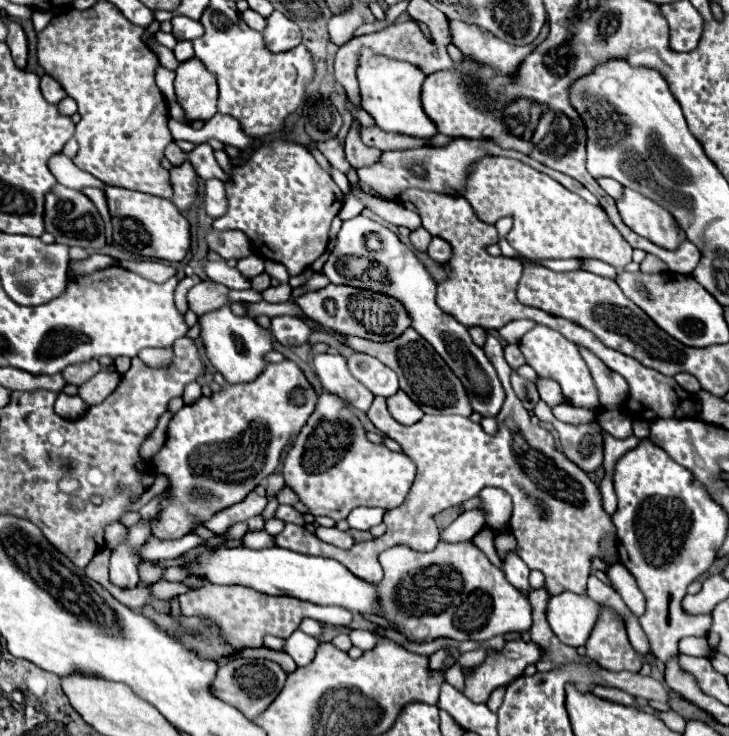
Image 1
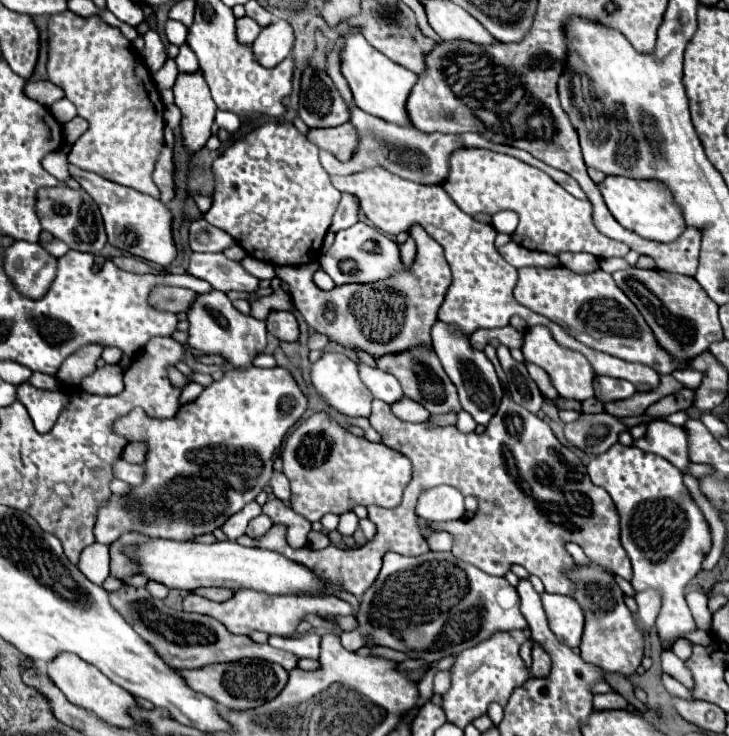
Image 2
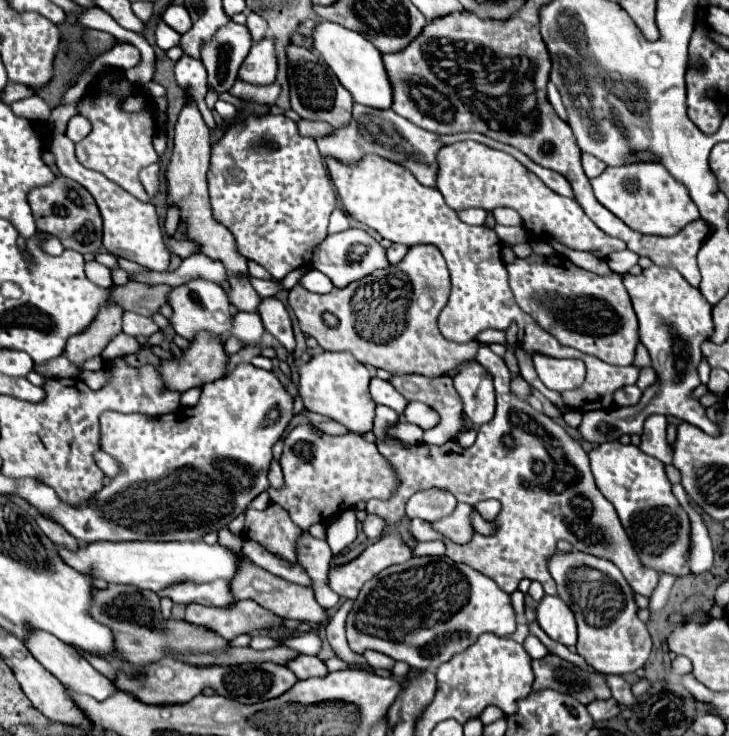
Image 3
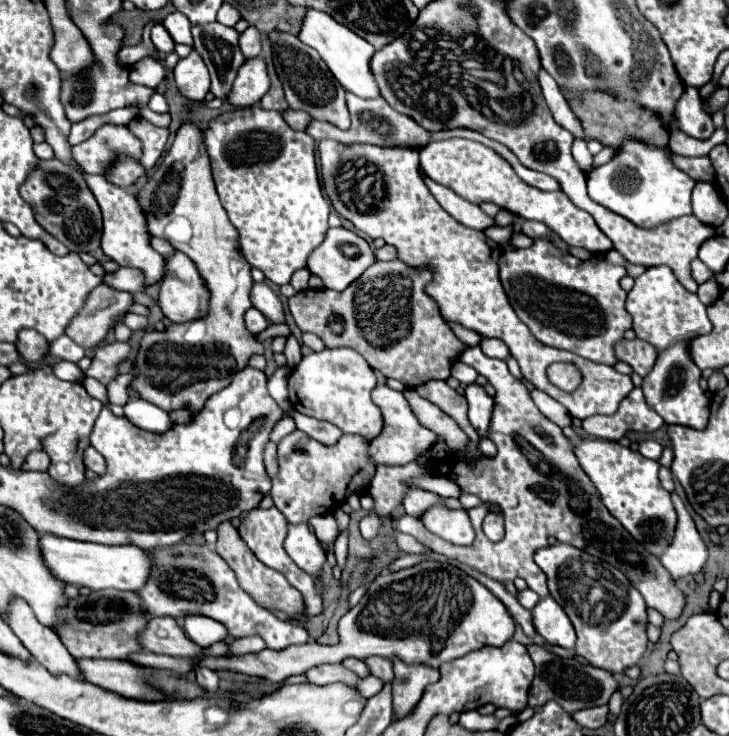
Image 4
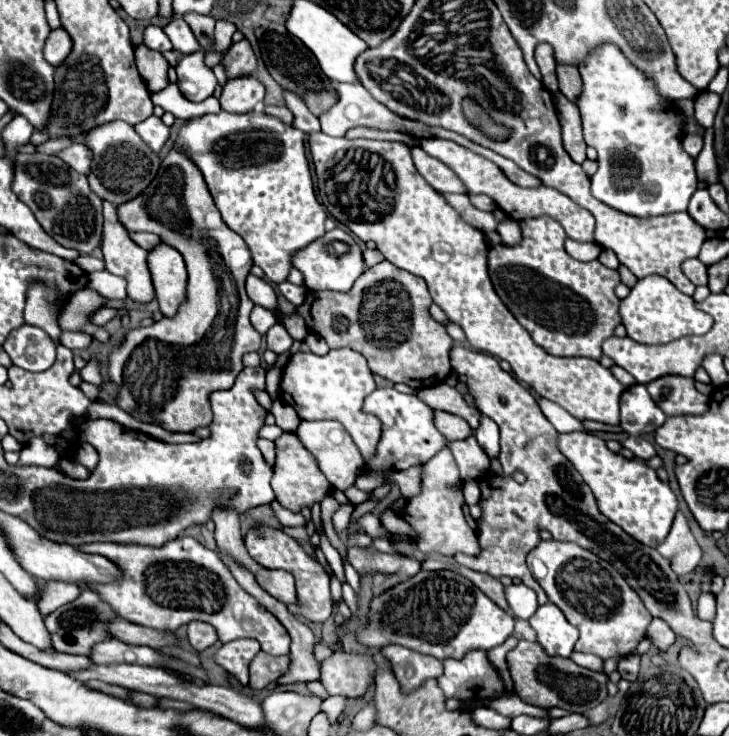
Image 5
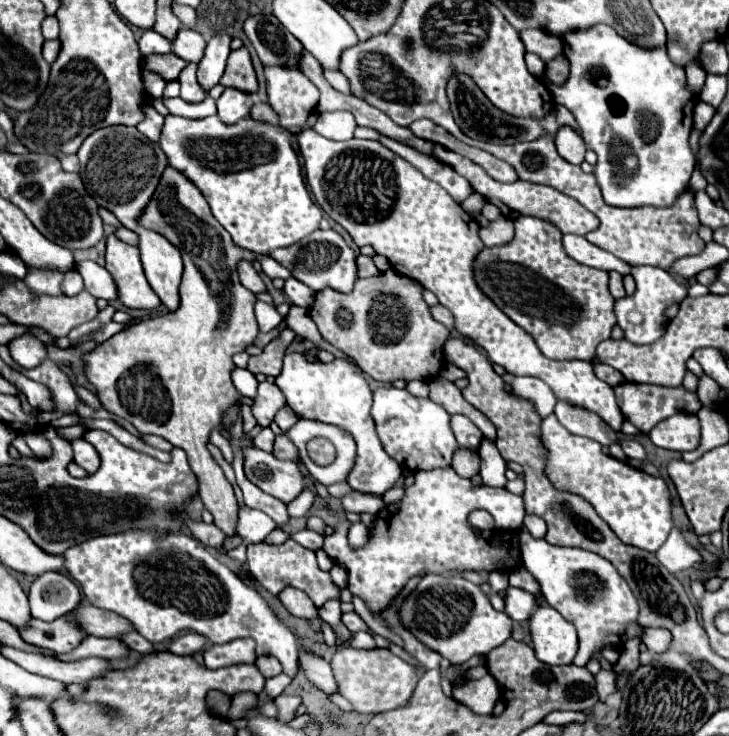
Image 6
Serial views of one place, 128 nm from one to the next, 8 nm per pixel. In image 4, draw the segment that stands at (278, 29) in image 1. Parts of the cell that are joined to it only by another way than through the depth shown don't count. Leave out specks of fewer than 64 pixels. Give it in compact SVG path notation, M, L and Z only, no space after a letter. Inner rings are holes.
M262 58L246 60L232 84L232 92L226 96L232 106L254 106L270 88L270 78L266 74L266 64Z

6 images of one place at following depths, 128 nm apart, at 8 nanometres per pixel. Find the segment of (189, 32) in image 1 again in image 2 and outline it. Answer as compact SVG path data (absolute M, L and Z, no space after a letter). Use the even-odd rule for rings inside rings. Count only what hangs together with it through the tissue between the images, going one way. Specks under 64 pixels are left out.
M168 20L166 26L164 26L164 32L166 32L166 38L170 44L176 44L176 46L182 46L186 42L186 34L188 34L188 28L176 20Z

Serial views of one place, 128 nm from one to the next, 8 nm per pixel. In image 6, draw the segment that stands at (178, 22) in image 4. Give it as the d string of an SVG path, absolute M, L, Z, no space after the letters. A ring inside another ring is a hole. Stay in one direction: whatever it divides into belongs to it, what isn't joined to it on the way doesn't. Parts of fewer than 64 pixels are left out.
M182 28L172 44L172 50L176 56L180 56L186 62L194 62L194 64L198 64L202 60L204 48L206 48L204 38L190 28Z

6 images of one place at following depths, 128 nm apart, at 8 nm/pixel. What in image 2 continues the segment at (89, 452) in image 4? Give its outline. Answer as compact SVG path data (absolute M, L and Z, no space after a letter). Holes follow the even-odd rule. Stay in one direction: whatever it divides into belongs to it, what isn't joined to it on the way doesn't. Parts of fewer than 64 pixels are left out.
M124 458L116 460L116 464L114 464L114 474L116 474L116 478L128 482L130 486L142 484L142 466L130 464L130 462L126 462Z

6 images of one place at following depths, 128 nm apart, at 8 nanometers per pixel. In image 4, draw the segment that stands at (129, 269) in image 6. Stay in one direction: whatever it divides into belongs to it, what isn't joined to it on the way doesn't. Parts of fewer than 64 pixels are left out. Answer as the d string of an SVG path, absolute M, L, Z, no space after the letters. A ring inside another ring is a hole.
M84 174L88 186L92 188L102 214L104 214L104 232L102 232L102 250L104 254L114 260L118 266L128 266L128 268L138 268L144 274L144 284L152 286L162 278L164 272L164 256L160 256L152 246L150 246L150 234L146 228L146 218L140 208L140 204L134 200L134 196L110 184L104 176L88 176Z

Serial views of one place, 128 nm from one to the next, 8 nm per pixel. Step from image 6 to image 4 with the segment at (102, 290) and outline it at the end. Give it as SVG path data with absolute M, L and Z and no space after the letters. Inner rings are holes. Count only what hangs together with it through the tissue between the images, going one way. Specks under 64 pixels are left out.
M118 268L112 274L104 274L102 284L110 286L112 290L120 290L120 292L142 292L146 288L142 288L144 276L138 274L138 270L134 268Z

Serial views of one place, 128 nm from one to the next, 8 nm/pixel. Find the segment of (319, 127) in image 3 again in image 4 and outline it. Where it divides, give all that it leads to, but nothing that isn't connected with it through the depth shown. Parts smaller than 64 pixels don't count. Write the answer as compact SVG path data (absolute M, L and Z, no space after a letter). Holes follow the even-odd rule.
M292 108L284 110L282 116L284 116L284 120L288 122L288 126L294 128L294 130L304 130L306 124L312 120L306 112L298 112L298 110L292 110Z

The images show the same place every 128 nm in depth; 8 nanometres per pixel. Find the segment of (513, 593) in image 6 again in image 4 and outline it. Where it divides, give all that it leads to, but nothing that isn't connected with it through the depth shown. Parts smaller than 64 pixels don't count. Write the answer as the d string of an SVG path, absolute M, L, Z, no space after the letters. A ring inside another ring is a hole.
M526 588L526 590L520 590L518 592L518 596L516 596L516 600L526 608L526 610L532 610L536 604L538 604L538 600L540 600L540 596L534 592L534 590L530 590L530 588Z

